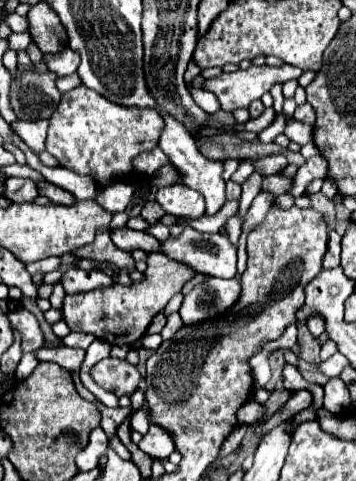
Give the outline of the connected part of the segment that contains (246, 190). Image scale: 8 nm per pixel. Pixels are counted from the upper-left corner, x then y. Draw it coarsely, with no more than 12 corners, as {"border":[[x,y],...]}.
{"border":[[253,172],[242,184],[238,214],[244,222],[256,195],[262,190],[263,177]]}

